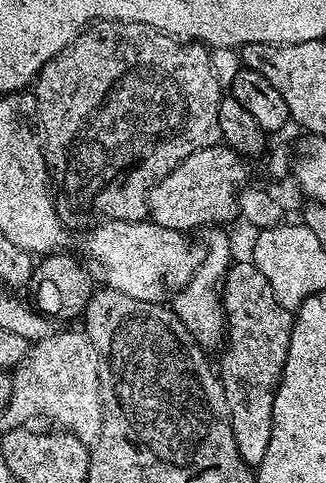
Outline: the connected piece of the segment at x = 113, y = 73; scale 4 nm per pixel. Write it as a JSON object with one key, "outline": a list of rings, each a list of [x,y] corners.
{"outline":[[[95,20],[70,44],[63,46],[63,50],[59,50],[59,54],[55,54],[38,70],[37,78],[31,85],[31,95],[35,101],[35,124],[39,129],[41,148],[45,152],[45,168],[49,172],[53,206],[57,209],[58,219],[66,229],[85,227],[88,229],[94,222],[112,222],[114,220],[136,222],[146,219],[149,211],[149,191],[163,177],[171,174],[171,170],[175,170],[175,166],[179,166],[195,150],[210,148],[221,140],[217,111],[223,89],[221,89],[220,82],[217,81],[216,74],[213,73],[213,64],[209,61],[209,55],[211,55],[210,49],[199,42],[182,42],[180,39],[168,36],[166,32],[161,32],[146,24],[123,22],[122,20]]]}

